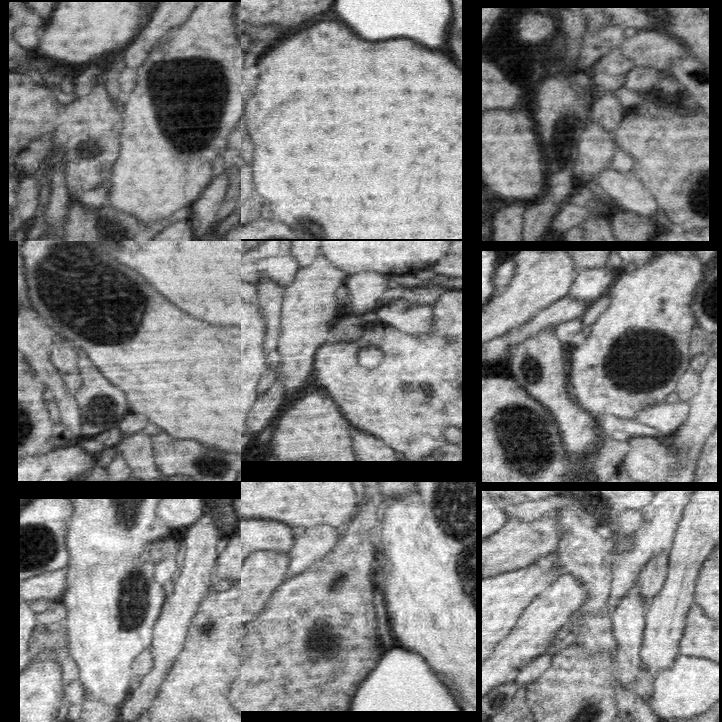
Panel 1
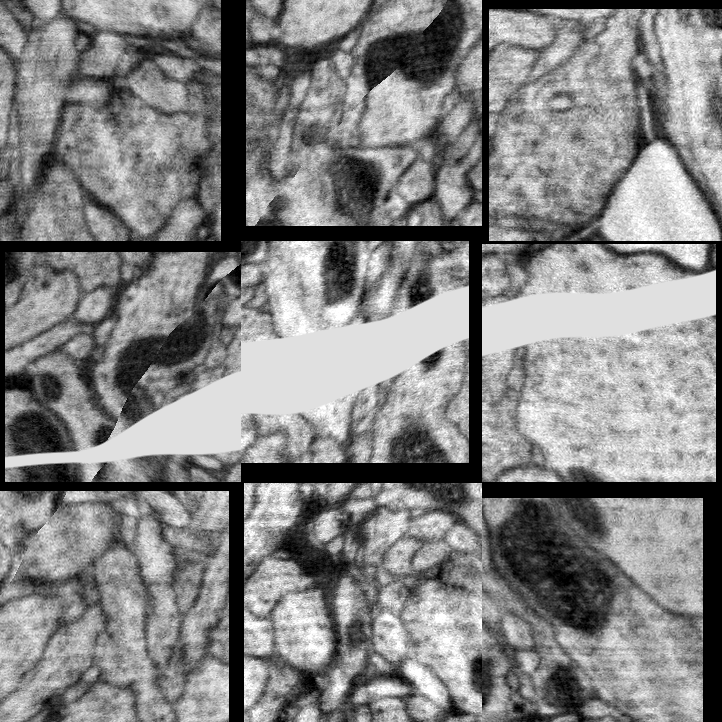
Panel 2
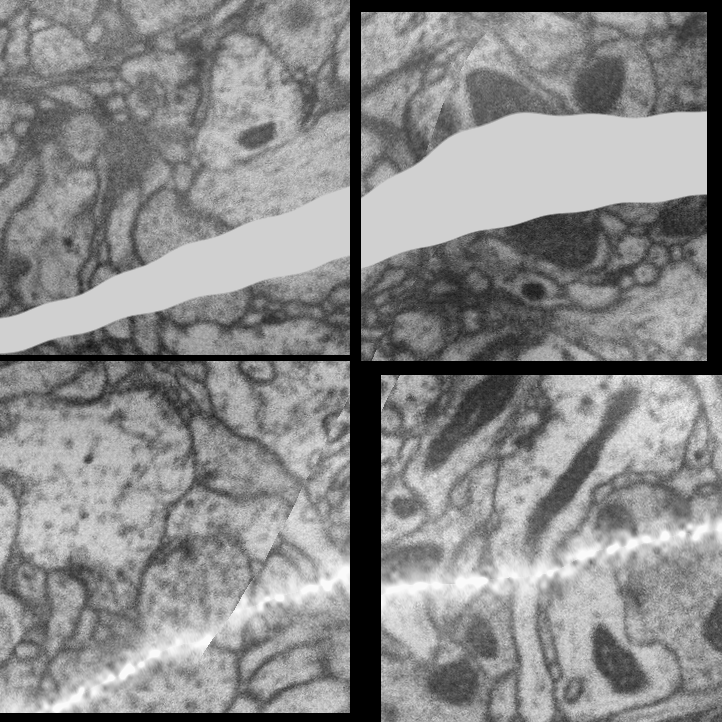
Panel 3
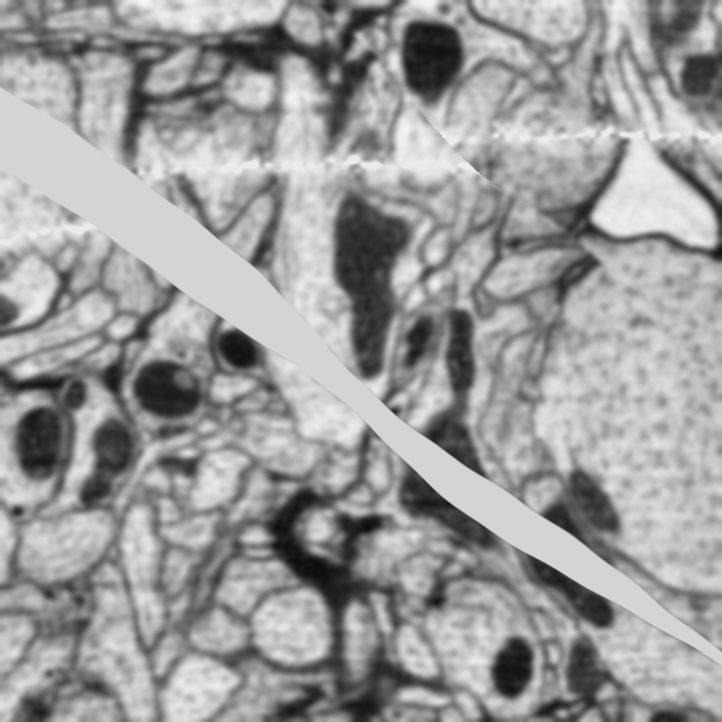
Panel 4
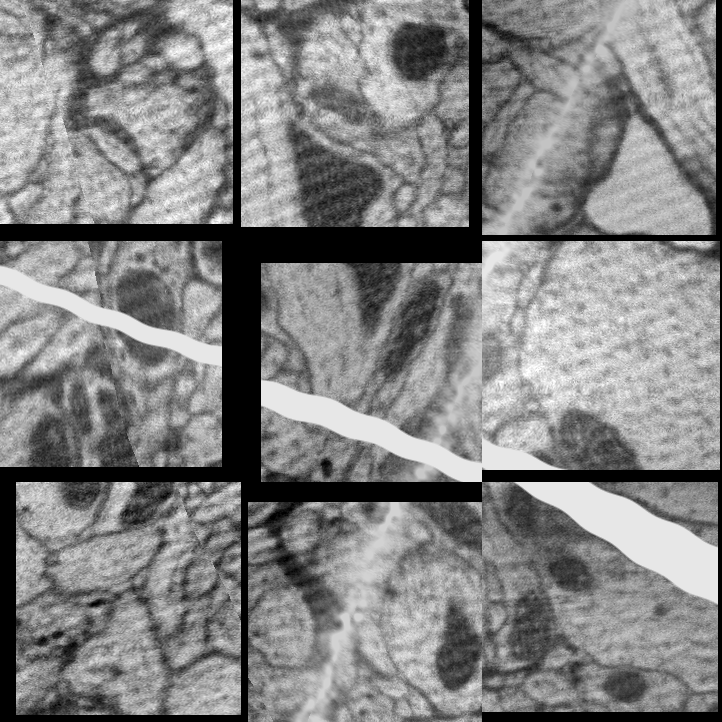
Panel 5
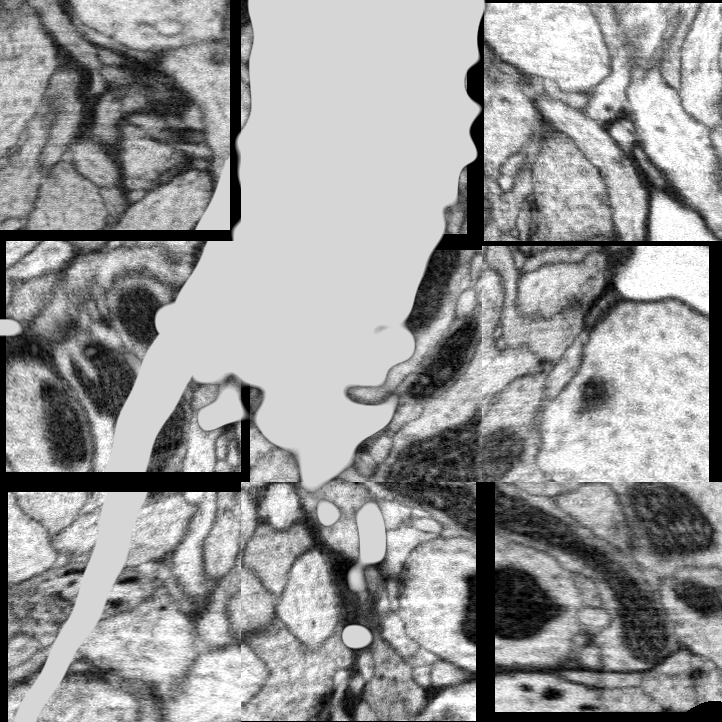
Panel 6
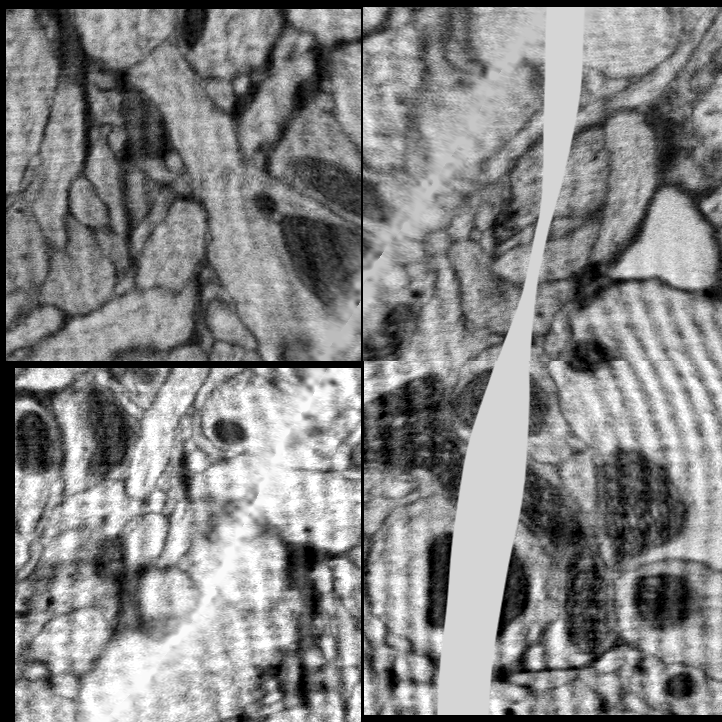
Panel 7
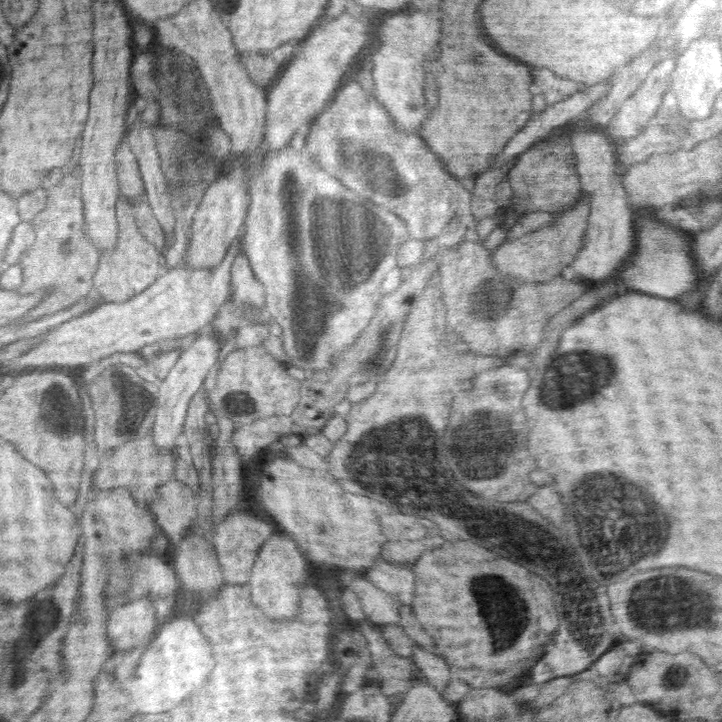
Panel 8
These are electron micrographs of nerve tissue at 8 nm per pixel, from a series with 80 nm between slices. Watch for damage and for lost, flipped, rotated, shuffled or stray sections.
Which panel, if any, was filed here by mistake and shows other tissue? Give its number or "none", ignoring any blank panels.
3

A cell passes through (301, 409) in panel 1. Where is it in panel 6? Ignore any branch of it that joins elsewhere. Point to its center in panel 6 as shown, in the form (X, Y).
(68, 211)

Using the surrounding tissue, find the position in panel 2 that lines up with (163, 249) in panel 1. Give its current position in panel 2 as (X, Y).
(634, 522)

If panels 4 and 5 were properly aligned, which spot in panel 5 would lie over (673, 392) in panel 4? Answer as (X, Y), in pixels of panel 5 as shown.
(671, 344)

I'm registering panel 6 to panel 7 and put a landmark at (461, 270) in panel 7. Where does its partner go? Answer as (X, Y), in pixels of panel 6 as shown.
(501, 281)

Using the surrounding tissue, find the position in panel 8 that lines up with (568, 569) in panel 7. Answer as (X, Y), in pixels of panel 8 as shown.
(558, 586)

